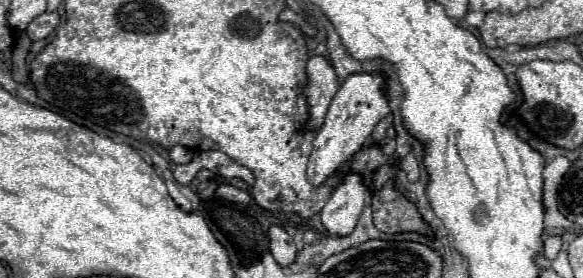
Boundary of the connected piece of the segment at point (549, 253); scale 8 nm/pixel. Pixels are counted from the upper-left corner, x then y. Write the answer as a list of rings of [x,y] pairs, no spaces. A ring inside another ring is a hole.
[[[549,236],[544,242],[544,253],[548,259],[557,258],[561,250],[561,236]]]

